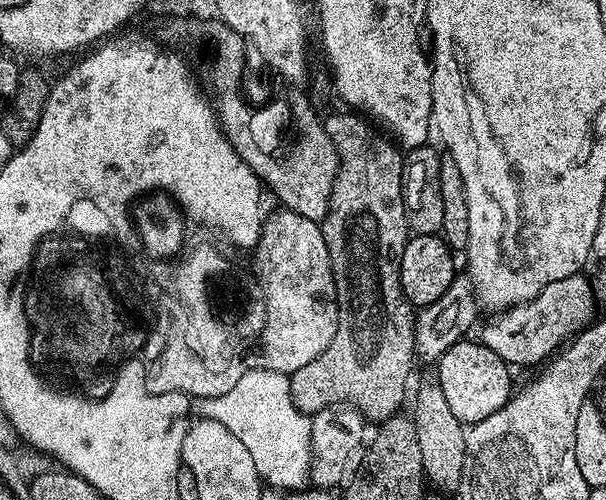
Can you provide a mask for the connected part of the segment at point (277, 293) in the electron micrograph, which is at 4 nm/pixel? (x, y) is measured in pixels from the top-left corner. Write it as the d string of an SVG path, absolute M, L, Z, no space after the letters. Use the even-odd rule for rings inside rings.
M283 207L277 208L277 213L272 213L263 218L260 230L260 241L257 242L255 250L260 252L260 273L264 273L264 289L268 289L268 361L272 361L270 371L282 372L291 375L298 371L298 367L306 367L306 363L311 363L330 347L330 339L334 339L336 330L336 288L334 287L334 275L332 274L332 264L330 263L330 251L326 251L326 239L324 230L319 224L294 211Z

